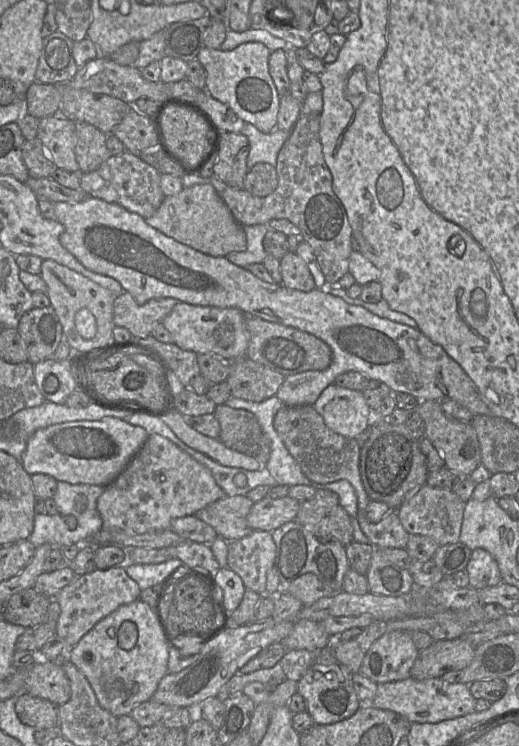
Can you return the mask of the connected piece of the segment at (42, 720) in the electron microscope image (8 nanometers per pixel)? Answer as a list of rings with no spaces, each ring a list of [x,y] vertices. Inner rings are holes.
[[[22,693],[16,697],[15,712],[19,720],[34,729],[58,726],[58,706],[46,699]]]

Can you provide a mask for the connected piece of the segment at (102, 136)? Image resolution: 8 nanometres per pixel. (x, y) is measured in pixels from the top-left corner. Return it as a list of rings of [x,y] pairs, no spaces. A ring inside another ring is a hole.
[[[75,122],[76,160],[80,173],[89,173],[99,168],[110,156],[107,134],[84,122]]]

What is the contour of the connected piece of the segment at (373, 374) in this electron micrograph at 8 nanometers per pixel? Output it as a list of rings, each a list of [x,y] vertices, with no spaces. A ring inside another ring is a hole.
[[[86,197],[81,202],[54,203],[55,220],[64,226],[60,243],[84,267],[117,280],[138,304],[151,299],[173,298],[195,306],[235,308],[246,316],[286,325],[312,334],[323,340],[332,355],[331,363],[324,369],[286,376],[278,392],[284,405],[314,406],[321,393],[342,373],[357,371],[369,379],[384,382],[391,392],[408,392],[420,400],[456,398],[472,406],[494,407],[477,380],[443,344],[426,334],[419,326],[378,315],[363,306],[352,305],[322,288],[302,291],[288,287],[280,281],[265,282],[246,268],[230,262],[227,257],[210,256],[166,236],[147,224],[139,214],[122,206],[95,197]]]

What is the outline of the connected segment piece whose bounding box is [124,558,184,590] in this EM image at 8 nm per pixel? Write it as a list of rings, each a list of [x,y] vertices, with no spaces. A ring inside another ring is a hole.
[[[172,558],[159,564],[134,564],[125,563],[127,575],[134,580],[140,590],[156,587],[179,566],[184,565],[181,560]]]

